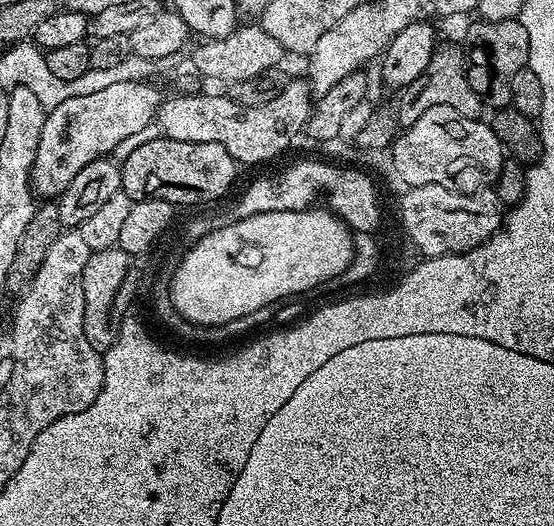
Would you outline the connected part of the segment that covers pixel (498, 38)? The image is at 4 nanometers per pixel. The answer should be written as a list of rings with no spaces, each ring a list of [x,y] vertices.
[[[476,20],[476,25],[467,29],[469,47],[469,73],[472,85],[482,100],[498,111],[511,105],[511,87],[515,78],[528,68],[529,31],[525,31],[519,20],[484,21]]]

